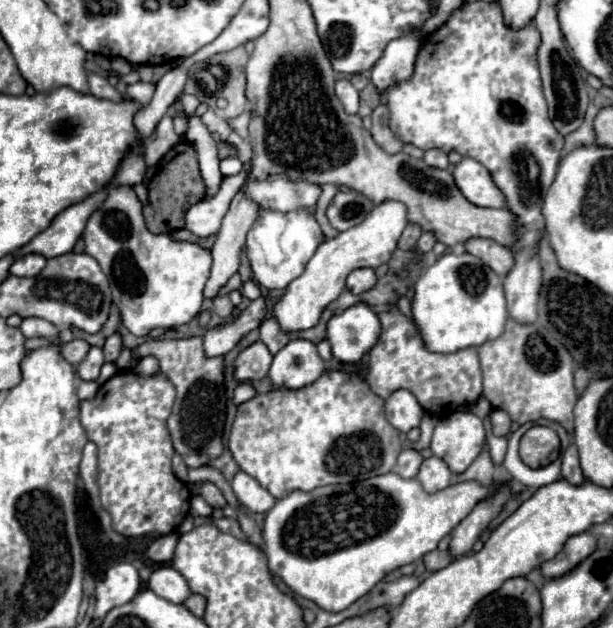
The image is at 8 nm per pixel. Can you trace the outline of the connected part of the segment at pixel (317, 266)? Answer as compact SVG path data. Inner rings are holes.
M382 202L378 204L370 216L358 228L350 228L346 232L340 232L336 238L328 238L322 242L316 250L316 254L306 264L306 270L302 276L292 280L286 288L286 292L278 298L278 302L272 308L272 318L280 324L280 330L286 334L296 334L306 328L314 328L320 322L320 316L324 308L334 302L342 288L346 286L346 276L354 268L378 268L380 264L388 262L392 252L396 250L396 242L406 228L406 206L402 202Z

